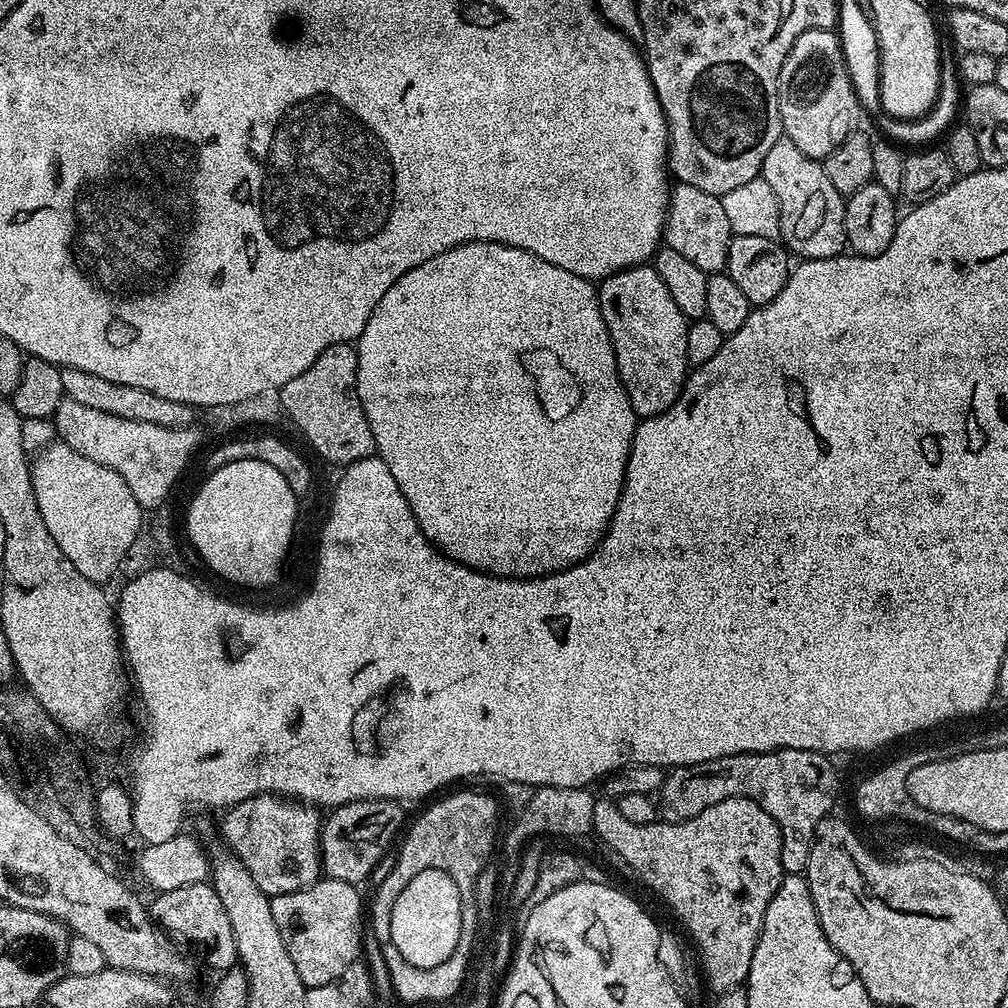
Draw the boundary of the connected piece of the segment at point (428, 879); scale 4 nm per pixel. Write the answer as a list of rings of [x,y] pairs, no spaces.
[[[437,868],[414,874],[410,882],[406,882],[406,890],[398,894],[388,925],[390,938],[394,946],[398,946],[398,954],[402,954],[410,966],[433,968],[446,962],[446,958],[454,954],[462,930],[462,902],[454,878]]]

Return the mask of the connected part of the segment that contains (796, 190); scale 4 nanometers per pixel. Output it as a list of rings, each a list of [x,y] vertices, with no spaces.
[[[782,138],[770,146],[766,162],[762,162],[760,176],[770,182],[774,198],[778,198],[780,215],[779,239],[789,253],[800,255],[804,260],[821,260],[839,256],[845,251],[844,206],[845,197],[826,178],[826,170],[821,161],[810,158],[794,146],[787,138]]]

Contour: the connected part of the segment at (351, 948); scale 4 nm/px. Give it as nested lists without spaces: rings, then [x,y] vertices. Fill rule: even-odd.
[[[321,878],[316,883],[306,886],[297,892],[290,894],[282,894],[281,896],[271,897],[272,913],[274,914],[274,922],[278,922],[278,930],[282,934],[282,938],[286,942],[286,950],[290,950],[290,958],[294,962],[294,970],[298,970],[298,978],[302,978],[305,989],[317,988],[318,986],[326,986],[327,984],[336,984],[341,979],[345,970],[352,963],[361,959],[360,955],[360,896],[357,885],[347,884],[346,882],[338,882],[337,880],[329,880]]]

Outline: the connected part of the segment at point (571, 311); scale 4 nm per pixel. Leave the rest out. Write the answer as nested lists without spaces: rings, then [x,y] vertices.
[[[485,240],[459,244],[430,258],[430,262],[422,262],[422,266],[414,266],[414,270],[402,274],[402,278],[398,278],[398,282],[394,282],[394,286],[390,286],[390,290],[386,290],[386,294],[382,294],[378,306],[374,306],[374,310],[370,314],[370,322],[366,322],[360,339],[355,341],[354,347],[358,358],[356,393],[376,443],[375,455],[379,456],[382,462],[386,462],[386,466],[390,466],[390,474],[394,474],[394,482],[398,482],[398,490],[402,490],[422,534],[434,547],[440,549],[452,560],[473,568],[475,572],[486,572],[490,576],[511,576],[517,580],[530,580],[533,576],[549,576],[552,572],[564,572],[567,568],[580,564],[595,553],[600,541],[604,538],[604,533],[608,531],[608,523],[612,521],[612,515],[618,506],[618,498],[624,489],[624,475],[628,465],[628,455],[632,449],[632,439],[636,433],[638,417],[634,406],[630,406],[630,398],[620,381],[614,346],[610,334],[606,330],[606,322],[602,318],[600,294],[593,281],[582,278],[578,274],[570,274],[570,270],[562,270],[562,266],[554,266],[554,262],[546,262],[542,258],[538,258],[538,254],[530,254],[521,248],[511,248],[505,244],[495,244]]]

